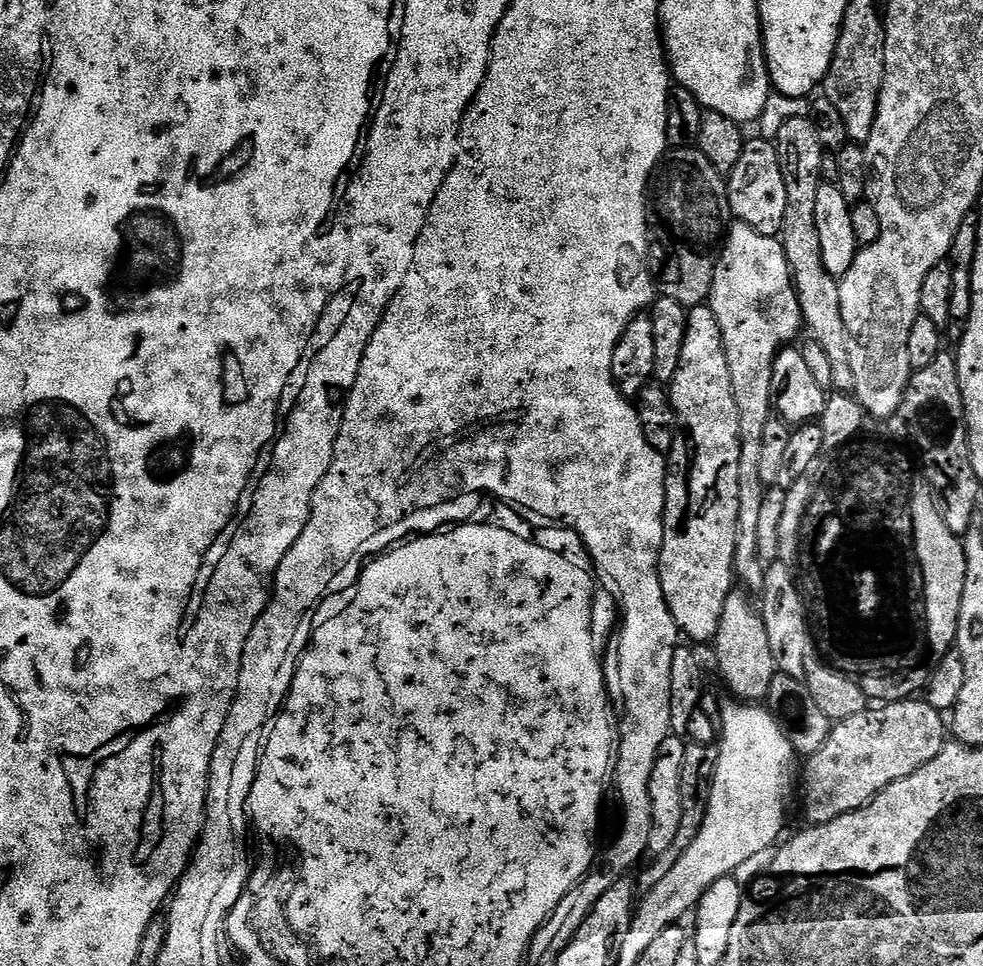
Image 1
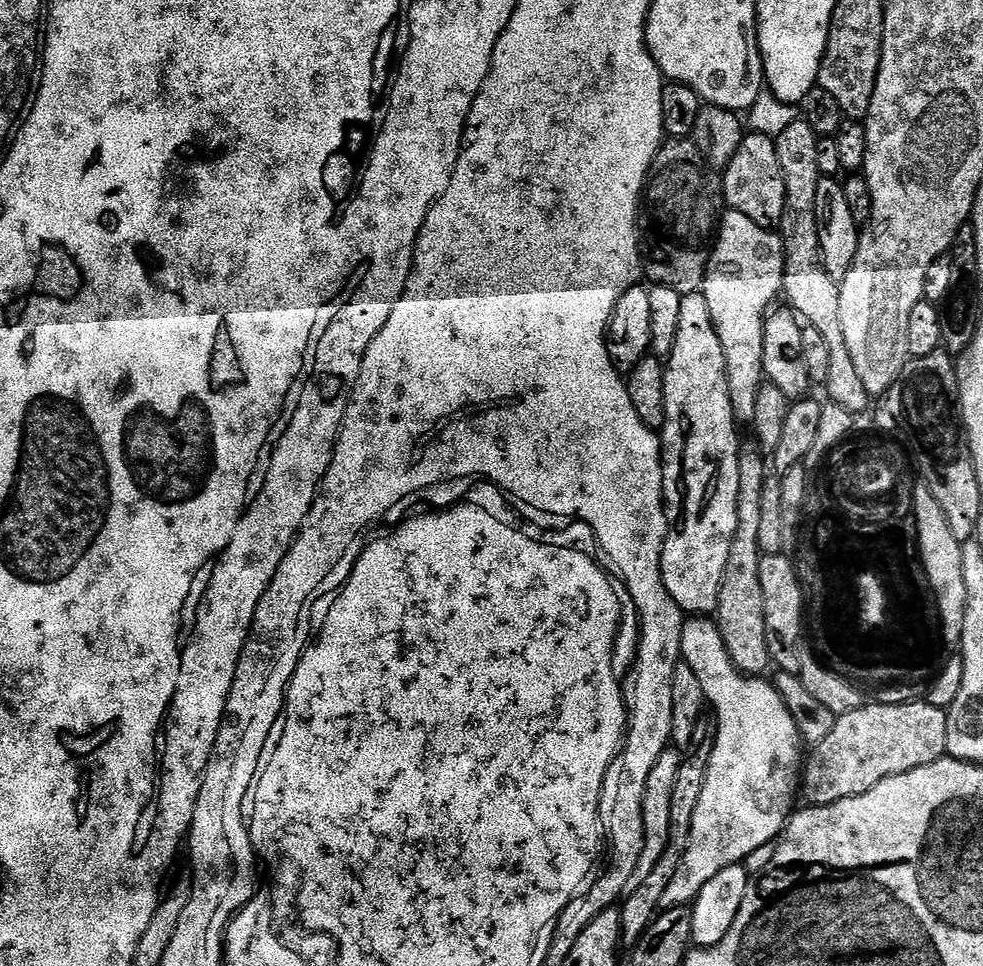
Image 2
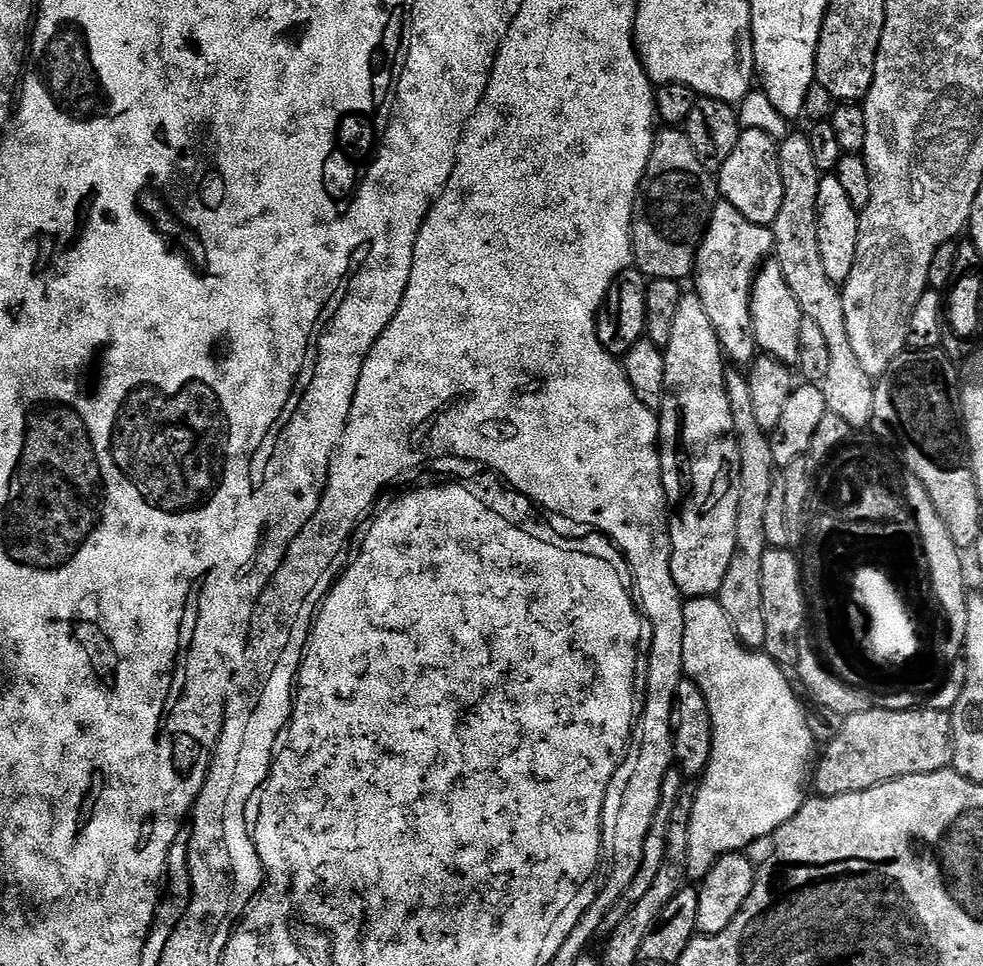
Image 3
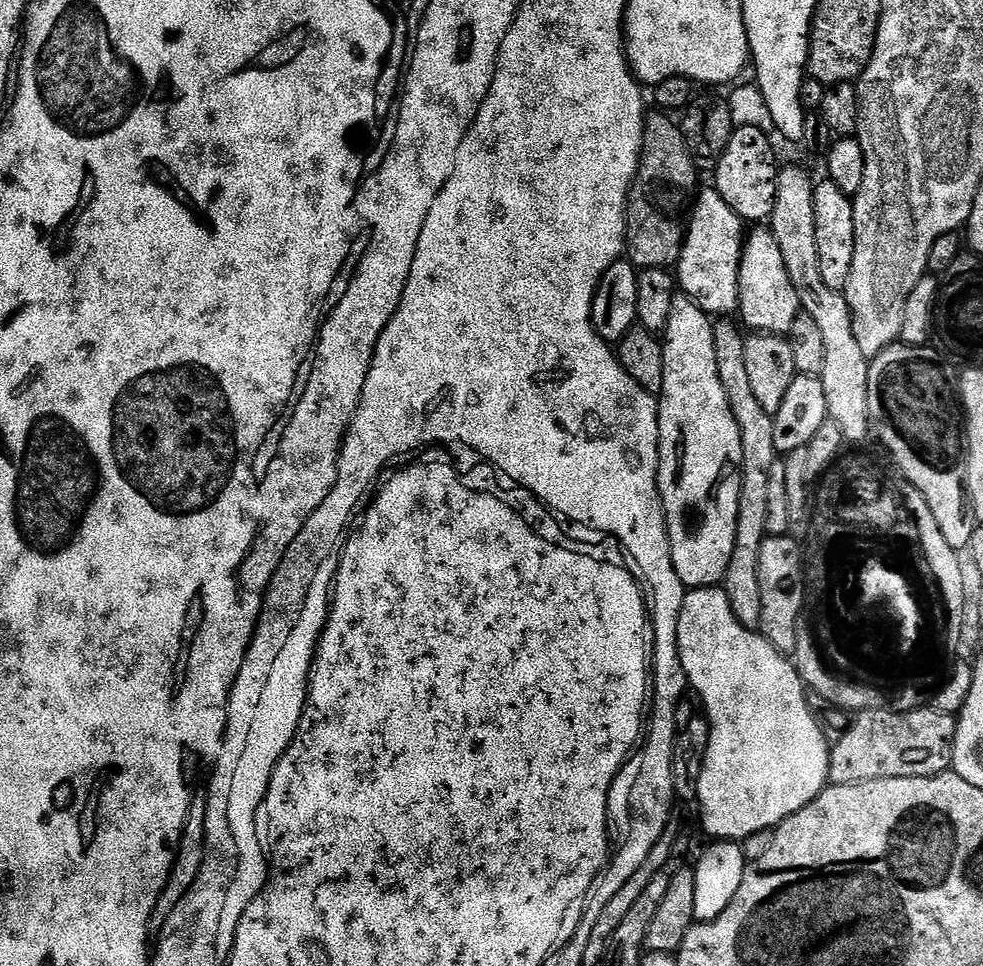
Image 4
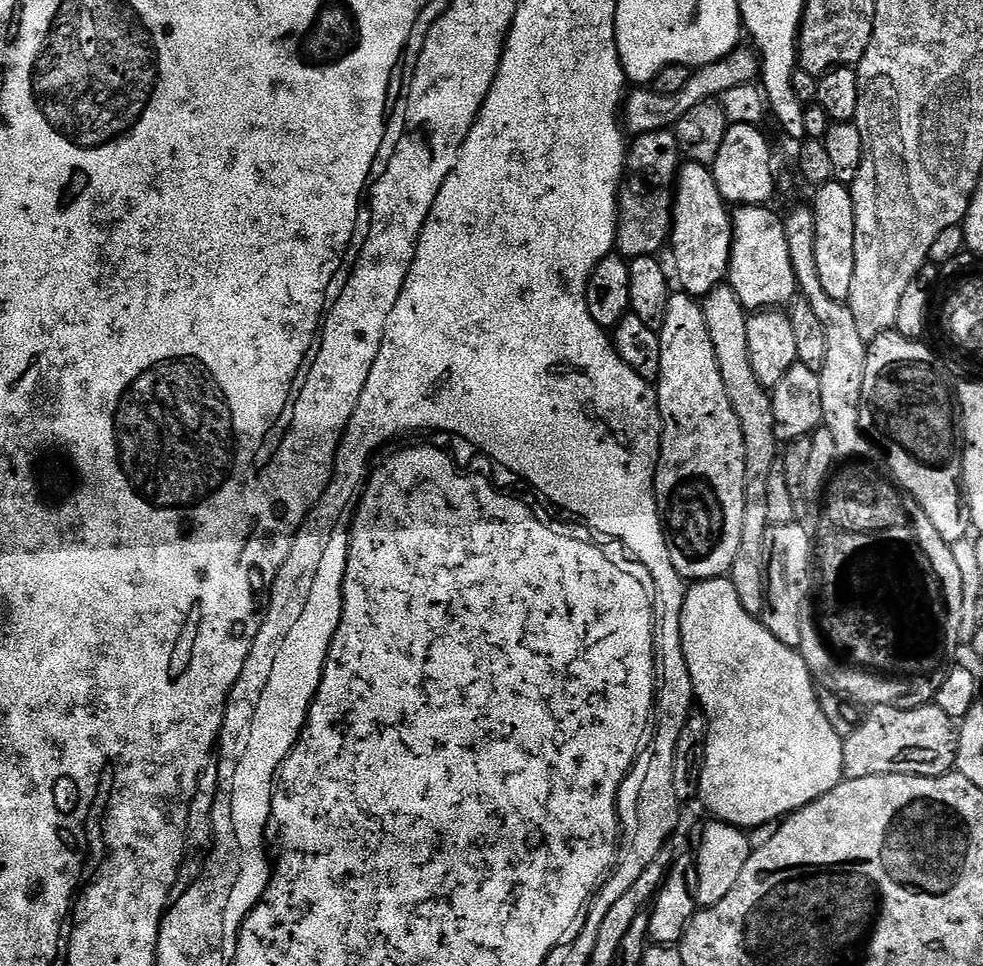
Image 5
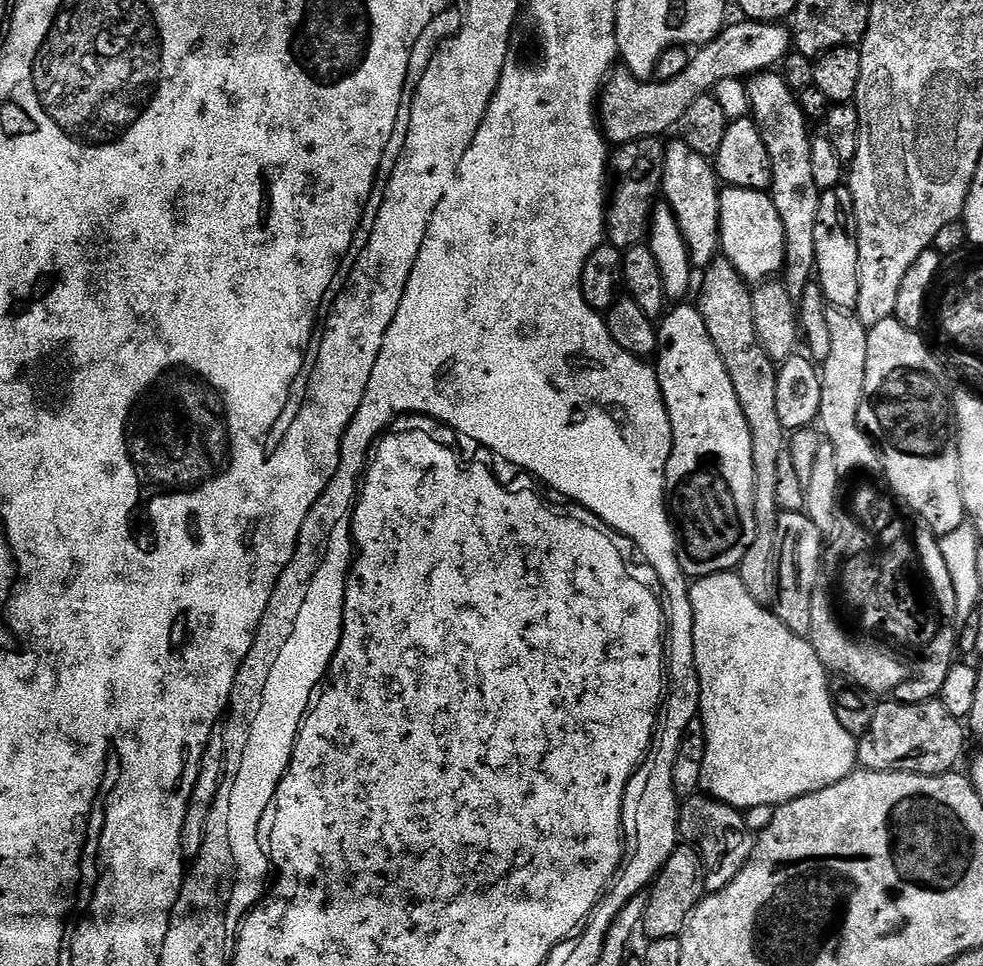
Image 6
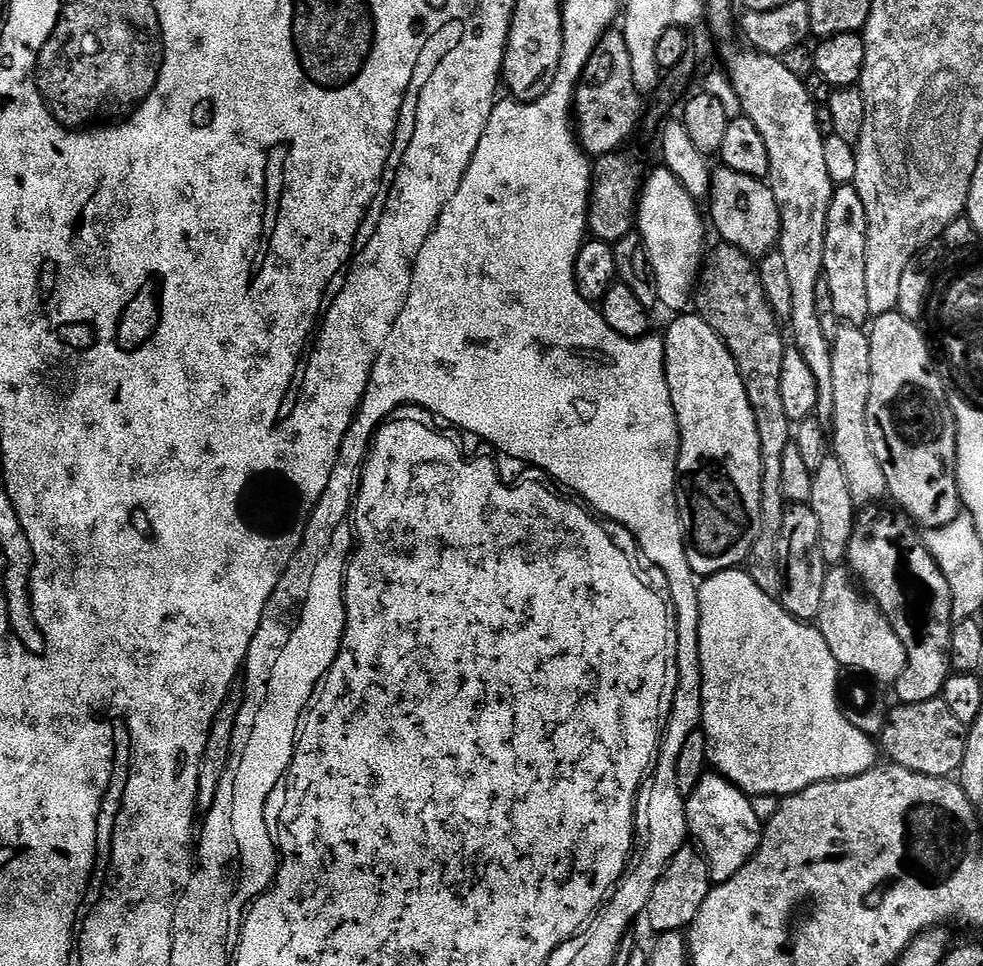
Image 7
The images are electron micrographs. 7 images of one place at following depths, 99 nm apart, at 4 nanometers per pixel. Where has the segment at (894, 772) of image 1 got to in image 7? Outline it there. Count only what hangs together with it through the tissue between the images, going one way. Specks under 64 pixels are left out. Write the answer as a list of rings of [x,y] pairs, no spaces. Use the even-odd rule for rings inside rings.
[[[942,698],[917,704],[897,703],[889,711],[886,726],[880,731],[878,748],[889,756],[898,768],[910,770],[918,776],[951,777],[959,773],[962,754],[966,754],[966,726],[954,718],[950,706]]]

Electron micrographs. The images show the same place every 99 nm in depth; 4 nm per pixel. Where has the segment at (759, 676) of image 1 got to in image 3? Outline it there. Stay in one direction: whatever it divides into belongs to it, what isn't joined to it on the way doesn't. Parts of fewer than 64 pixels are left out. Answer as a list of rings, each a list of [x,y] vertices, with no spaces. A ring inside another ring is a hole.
[[[732,366],[725,371],[724,381],[730,402],[730,414],[734,418],[736,445],[740,447],[740,493],[736,549],[734,558],[730,558],[726,578],[722,578],[718,599],[722,610],[726,610],[726,618],[732,623],[737,639],[747,648],[760,650],[766,642],[766,617],[762,614],[762,558],[769,549],[766,538],[766,505],[770,499],[774,465],[770,454],[769,433],[762,426],[758,426],[753,415],[747,375],[739,367]]]

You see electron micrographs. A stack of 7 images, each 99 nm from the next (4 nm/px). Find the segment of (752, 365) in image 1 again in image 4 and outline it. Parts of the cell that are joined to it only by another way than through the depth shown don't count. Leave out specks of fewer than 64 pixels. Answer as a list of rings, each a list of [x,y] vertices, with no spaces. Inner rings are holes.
[[[714,186],[701,187],[690,208],[682,254],[674,269],[678,288],[712,318],[728,318],[740,306],[740,259],[744,253],[746,224],[718,194]]]

